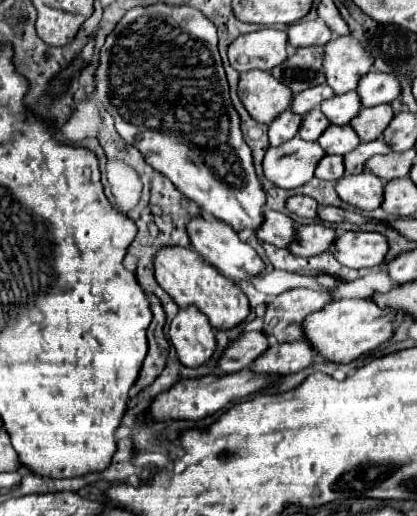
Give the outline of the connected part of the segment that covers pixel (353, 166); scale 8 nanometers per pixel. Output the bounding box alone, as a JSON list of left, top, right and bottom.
[343,137,391,173]

